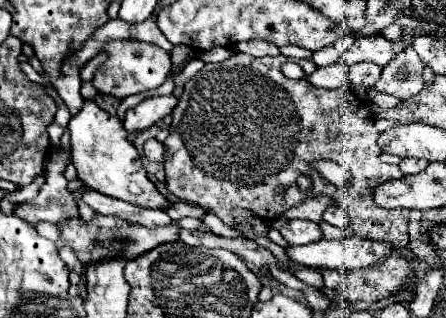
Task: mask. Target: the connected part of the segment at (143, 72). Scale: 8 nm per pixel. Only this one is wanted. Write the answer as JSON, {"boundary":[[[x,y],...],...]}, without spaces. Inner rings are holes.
{"boundary":[[[111,41],[103,47],[109,53],[109,59],[99,67],[99,71],[93,77],[93,85],[99,93],[115,95],[119,99],[127,95],[135,95],[141,91],[157,89],[161,83],[165,83],[169,71],[171,71],[171,57],[163,49],[141,43],[141,41]]]}

